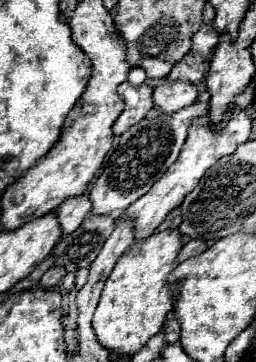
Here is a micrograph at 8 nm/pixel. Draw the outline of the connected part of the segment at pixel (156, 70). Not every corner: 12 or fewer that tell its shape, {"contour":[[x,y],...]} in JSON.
{"contour":[[146,58],[140,66],[146,70],[148,78],[160,80],[168,76],[170,64]]}

